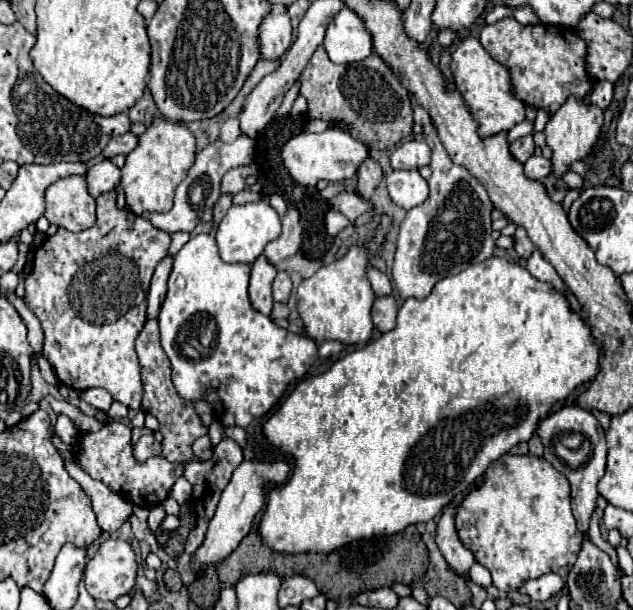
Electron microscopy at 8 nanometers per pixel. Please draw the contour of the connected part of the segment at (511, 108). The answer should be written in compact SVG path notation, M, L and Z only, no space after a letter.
M465 39L459 43L459 47L451 55L451 71L457 91L463 95L473 119L479 125L479 135L483 139L501 131L509 131L525 119L525 105L511 93L509 71L501 63L491 59L479 39Z

